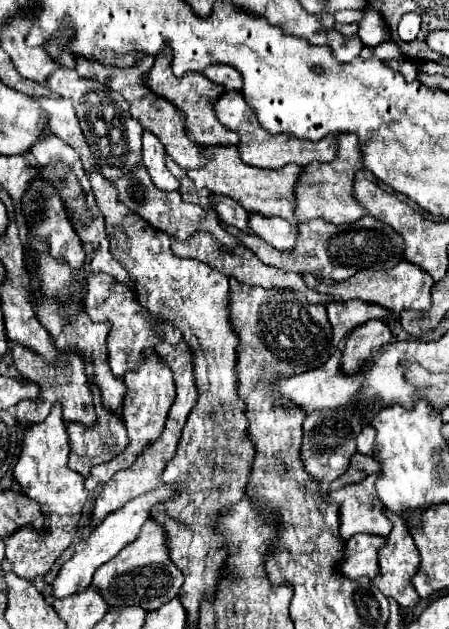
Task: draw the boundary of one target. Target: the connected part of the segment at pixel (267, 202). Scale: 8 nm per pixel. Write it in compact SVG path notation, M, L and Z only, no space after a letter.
M228 146L224 150L208 150L214 154L214 160L210 160L202 170L188 170L188 178L194 182L196 190L206 188L212 194L222 194L230 196L238 204L242 204L248 212L260 212L268 218L284 218L290 224L298 226L298 220L294 216L296 210L296 184L300 180L300 174L304 172L302 166L298 164L288 164L280 170L266 170L266 168L256 168L248 166L242 162L240 152L234 146Z

